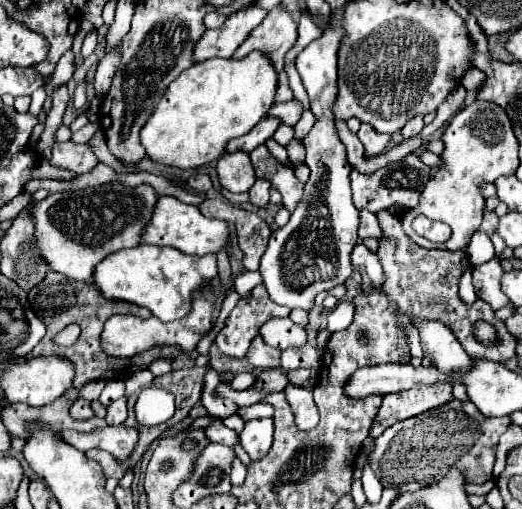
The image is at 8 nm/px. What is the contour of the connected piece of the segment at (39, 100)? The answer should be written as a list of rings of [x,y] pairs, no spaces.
[[[51,74],[49,76],[45,77],[45,86],[42,86],[39,88],[39,90],[36,90],[31,95],[31,104],[29,108],[29,113],[31,113],[33,116],[38,116],[41,112],[42,105],[47,97],[45,89],[47,87],[47,84],[49,83],[49,80],[51,80]]]

